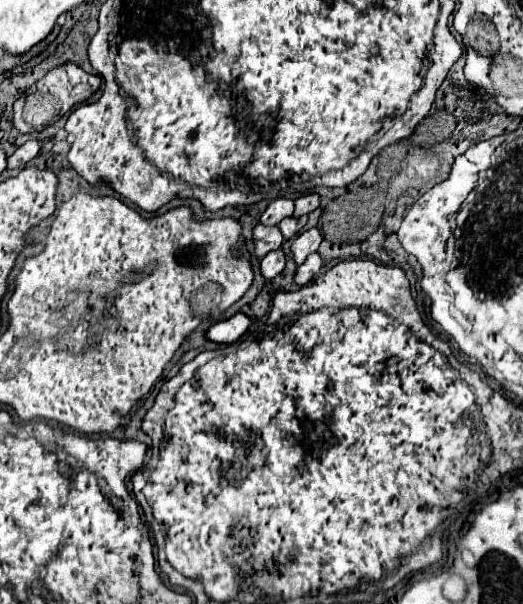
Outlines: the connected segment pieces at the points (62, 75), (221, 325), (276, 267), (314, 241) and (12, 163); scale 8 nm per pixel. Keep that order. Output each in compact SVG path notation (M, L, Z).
M64 64L58 66L54 70L50 70L42 80L38 80L34 86L30 86L22 98L18 98L14 102L14 126L26 134L26 132L40 132L44 126L54 124L62 114L66 114L74 104L82 104L86 102L98 88L100 88L102 80L100 76L94 74L86 74L82 68L78 68L76 64Z
M238 312L232 318L226 318L226 320L220 320L220 322L212 324L206 330L206 340L214 342L214 344L232 344L248 330L250 322L252 320L246 314Z
M274 250L260 260L260 272L266 280L272 280L284 270L284 264L286 264L286 254L282 250Z
M310 228L310 230L302 232L302 234L298 234L294 238L294 242L290 244L290 252L292 252L294 262L302 264L308 254L312 254L312 252L318 250L320 242L322 242L322 234L320 234L318 228Z
M28 140L26 144L18 146L16 152L8 158L8 168L20 168L24 166L26 162L30 162L40 150L40 142L38 140Z

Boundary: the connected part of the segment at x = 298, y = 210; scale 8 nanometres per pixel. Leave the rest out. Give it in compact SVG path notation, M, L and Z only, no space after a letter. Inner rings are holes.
M304 194L294 202L294 216L302 216L302 214L310 214L312 210L316 210L320 204L320 196L318 194Z

